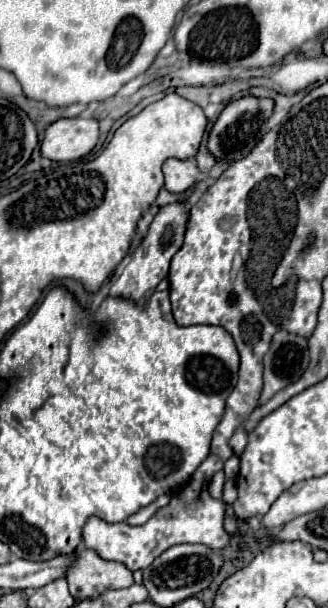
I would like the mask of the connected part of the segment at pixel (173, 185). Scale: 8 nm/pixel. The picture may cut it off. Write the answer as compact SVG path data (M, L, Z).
M169 158L163 162L163 174L165 174L165 188L169 192L185 192L195 184L195 176L199 174L195 158L179 160Z

